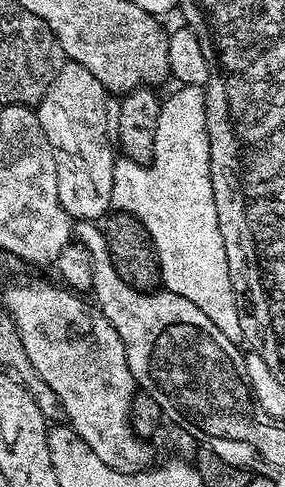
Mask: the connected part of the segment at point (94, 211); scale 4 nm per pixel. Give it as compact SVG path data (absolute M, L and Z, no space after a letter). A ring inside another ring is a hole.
M68 61L54 77L46 97L42 97L38 104L40 124L50 141L58 169L58 201L76 221L99 220L107 216L112 207L114 165L118 159L112 156L114 143L110 138L110 120L106 113L109 101L109 92L105 91L98 77L90 73L90 69Z

